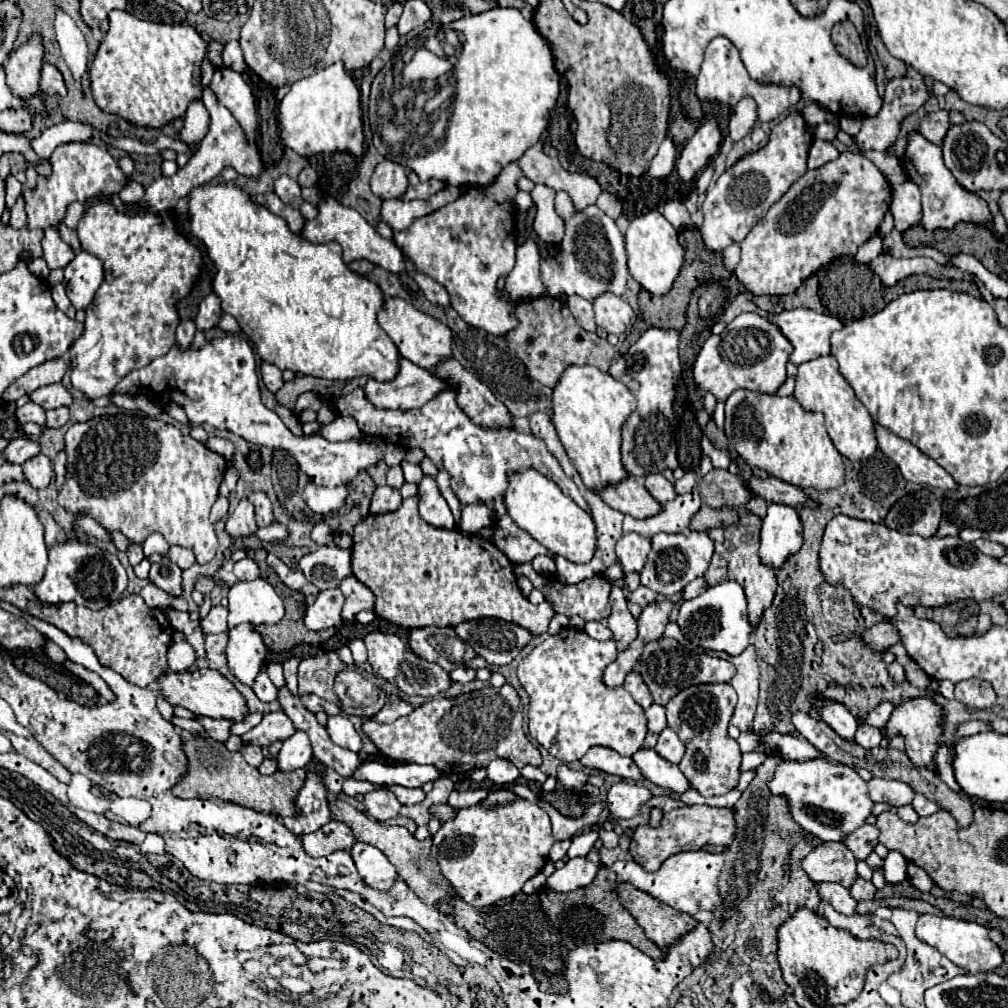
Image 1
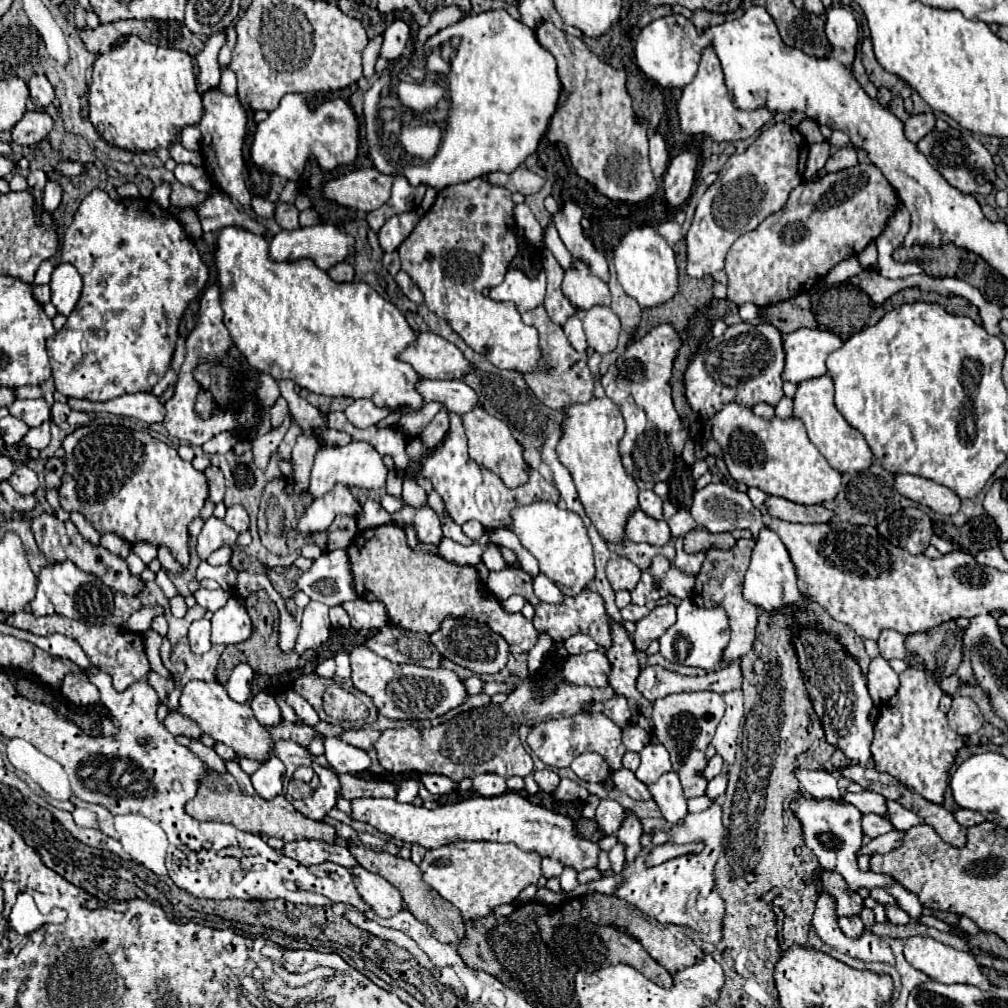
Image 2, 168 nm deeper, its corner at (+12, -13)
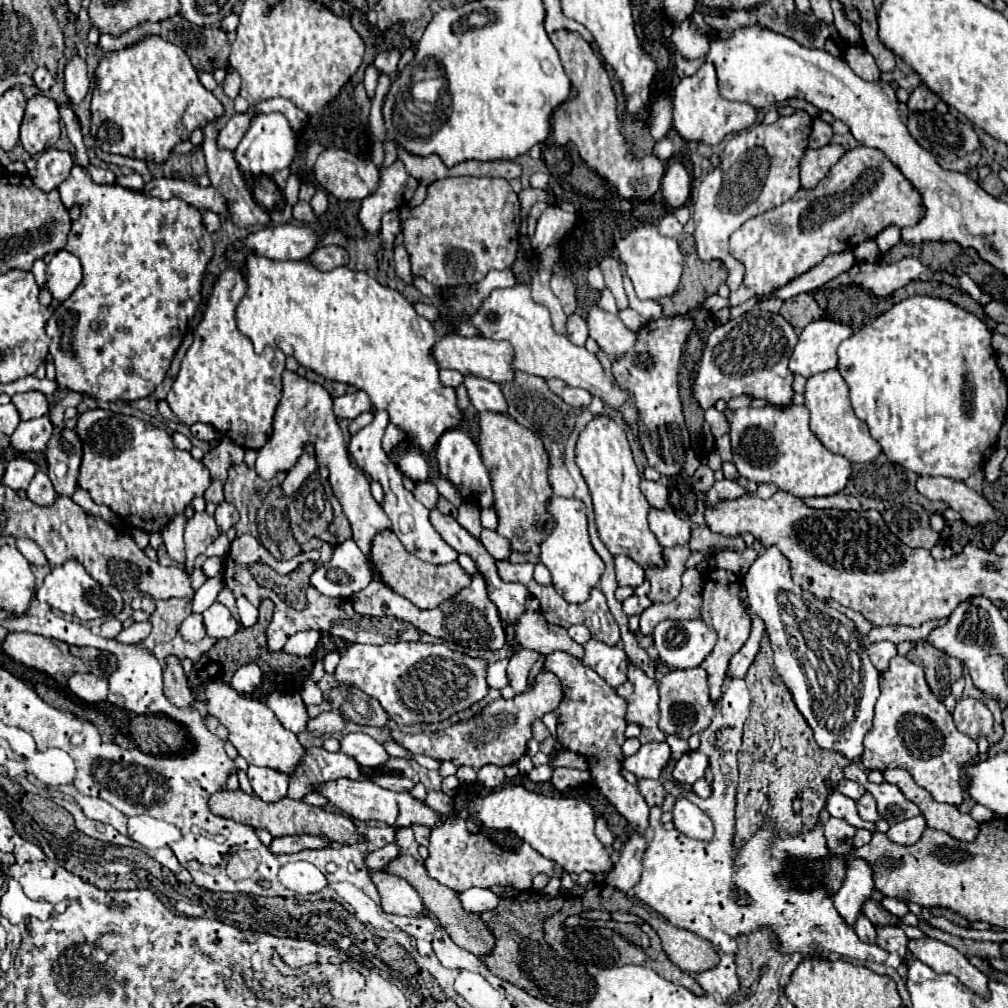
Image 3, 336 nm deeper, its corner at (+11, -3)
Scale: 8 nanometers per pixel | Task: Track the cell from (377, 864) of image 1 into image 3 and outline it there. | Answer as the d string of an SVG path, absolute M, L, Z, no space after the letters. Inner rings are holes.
M370 871L370 877L380 893L382 909L396 915L420 915L424 911L418 893L400 877L386 871Z

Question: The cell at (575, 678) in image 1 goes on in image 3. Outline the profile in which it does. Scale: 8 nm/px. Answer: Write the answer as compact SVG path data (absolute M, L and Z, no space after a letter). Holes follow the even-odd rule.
M590 639L584 643L584 657L582 663L594 669L611 687L616 689L626 681L628 671L628 657L622 645L606 645L602 641Z

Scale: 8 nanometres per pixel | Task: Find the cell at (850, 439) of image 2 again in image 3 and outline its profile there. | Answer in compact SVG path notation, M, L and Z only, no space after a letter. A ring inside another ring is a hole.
M836 369L816 373L806 381L804 405L810 411L812 433L820 439L820 443L828 451L844 455L852 463L868 463L880 455L880 445L870 435L868 425L854 415L848 399L848 385L844 383L844 379Z

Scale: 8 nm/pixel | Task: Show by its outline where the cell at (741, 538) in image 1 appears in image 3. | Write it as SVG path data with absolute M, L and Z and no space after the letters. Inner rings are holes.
M710 569L710 571L704 573L702 619L718 631L718 643L702 663L702 669L708 673L712 701L720 699L720 687L726 679L726 669L728 669L730 657L738 649L742 649L742 645L746 643L746 637L750 637L750 615L740 601L740 591L742 591L742 579L736 573L726 571L726 569Z

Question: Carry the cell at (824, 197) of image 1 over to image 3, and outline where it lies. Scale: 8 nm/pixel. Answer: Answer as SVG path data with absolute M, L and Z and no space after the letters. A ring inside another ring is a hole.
M854 147L844 153L844 157L828 171L828 175L812 189L800 189L790 201L780 207L774 207L766 213L760 213L748 219L738 231L730 237L730 253L744 265L744 281L738 291L730 293L730 305L736 307L750 297L768 295L782 285L790 283L798 275L816 267L830 253L842 253L846 249L854 249L858 243L866 239L874 239L882 229L890 225L908 227L916 225L922 217L922 201L912 183L900 173L898 167L878 149L872 147Z

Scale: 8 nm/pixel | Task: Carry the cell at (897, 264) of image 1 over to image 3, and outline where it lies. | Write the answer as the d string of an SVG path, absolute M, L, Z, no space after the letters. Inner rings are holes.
M904 257L902 261L892 263L892 265L880 265L880 263L856 263L850 271L844 273L844 277L846 277L846 283L862 285L862 287L870 289L870 291L872 291L874 295L878 295L878 297L886 297L886 295L890 295L892 291L904 287L906 283L910 283L910 281L914 281L914 279L922 279L922 281L938 281L938 283L946 283L946 285L952 285L952 287L960 287L962 291L966 291L968 295L972 295L980 305L986 305L986 303L992 301L992 297L986 295L986 293L982 293L982 289L978 289L978 285L976 285L970 277L966 277L966 275L962 275L962 277L954 277L954 275L950 275L950 273L946 273L946 271L930 273L930 269L926 269L926 265L922 265L922 263L920 263L918 259L914 259L914 257Z

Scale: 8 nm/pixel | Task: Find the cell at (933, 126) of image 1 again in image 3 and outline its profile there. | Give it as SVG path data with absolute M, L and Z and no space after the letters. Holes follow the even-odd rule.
M922 85L922 87L914 89L914 93L910 95L906 105L910 111L932 111L936 107L936 103L938 103L938 95L934 95L928 87Z

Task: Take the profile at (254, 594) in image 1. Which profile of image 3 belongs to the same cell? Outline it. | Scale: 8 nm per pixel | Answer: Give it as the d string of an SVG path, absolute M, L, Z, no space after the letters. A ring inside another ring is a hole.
M222 603L210 605L202 615L204 615L206 631L208 631L208 635L214 637L214 639L232 637L232 635L240 629L240 625L238 625L238 621L232 617L230 609L224 607Z

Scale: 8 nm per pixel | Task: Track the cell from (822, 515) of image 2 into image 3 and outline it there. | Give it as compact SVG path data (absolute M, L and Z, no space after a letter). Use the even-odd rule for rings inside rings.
M836 493L830 497L808 497L808 499L804 499L804 503L814 509L844 509L844 511L848 511L848 509L858 511L860 509L860 503L856 497L842 495L842 493Z

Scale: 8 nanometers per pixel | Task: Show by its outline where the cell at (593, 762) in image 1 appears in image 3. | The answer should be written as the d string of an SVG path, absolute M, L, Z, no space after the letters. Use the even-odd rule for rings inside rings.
M640 779L638 781L638 789L642 793L642 797L646 799L646 803L652 807L652 805L662 805L664 801L664 787L662 787L662 781L658 779Z

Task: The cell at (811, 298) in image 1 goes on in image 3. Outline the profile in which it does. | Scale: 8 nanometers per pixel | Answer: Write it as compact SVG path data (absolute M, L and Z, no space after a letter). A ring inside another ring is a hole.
M802 293L802 295L796 295L788 301L782 303L782 309L780 309L780 315L796 329L804 329L810 321L816 321L816 319L824 319L826 313L818 307L818 303L814 301L812 293Z

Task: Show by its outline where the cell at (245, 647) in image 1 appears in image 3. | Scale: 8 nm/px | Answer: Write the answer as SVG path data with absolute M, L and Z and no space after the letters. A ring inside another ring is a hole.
M248 663L248 665L242 665L242 667L234 673L230 685L232 685L236 691L248 695L248 693L252 693L252 691L260 685L260 679L262 679L260 667L254 665L254 663Z

